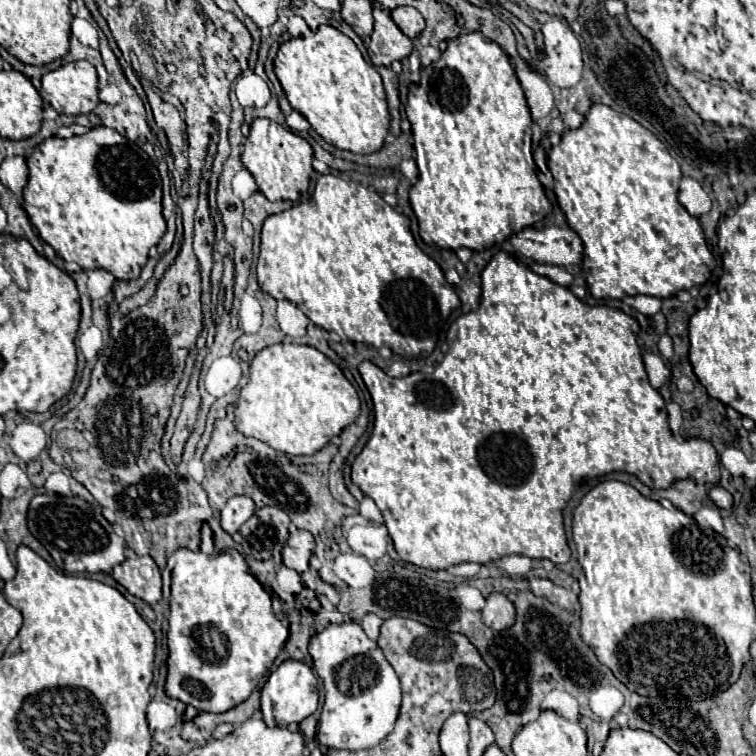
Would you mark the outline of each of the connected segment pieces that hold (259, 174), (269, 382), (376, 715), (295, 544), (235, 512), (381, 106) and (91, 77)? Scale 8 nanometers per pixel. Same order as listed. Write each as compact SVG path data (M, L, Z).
M269 118L253 120L251 132L243 144L241 160L243 160L243 166L253 174L259 190L267 196L267 200L297 202L301 194L305 194L309 188L309 176L313 172L311 168L313 150L309 142Z
M273 344L263 348L249 368L249 382L241 390L235 404L235 428L251 438L257 438L277 452L285 454L315 454L333 436L339 436L345 426L349 426L359 414L359 396L349 380L343 376L339 366L335 366L323 352L313 346L303 344Z
M343 622L315 634L309 642L309 654L325 688L325 704L317 728L319 744L365 750L383 742L393 732L401 708L401 684L383 650L367 638L361 624Z
M291 528L289 538L283 546L283 564L287 568L297 570L299 574L303 574L309 568L309 558L313 552L313 536L307 530L299 530L299 528Z
M233 496L227 500L225 508L221 510L221 528L229 534L235 534L239 526L251 518L255 512L255 504L249 496Z
M323 24L307 38L283 42L275 58L275 76L291 108L301 112L325 142L361 154L383 146L391 118L381 76L363 60L355 42L337 28Z
M85 60L69 62L43 76L41 94L59 114L89 114L99 104L97 72Z

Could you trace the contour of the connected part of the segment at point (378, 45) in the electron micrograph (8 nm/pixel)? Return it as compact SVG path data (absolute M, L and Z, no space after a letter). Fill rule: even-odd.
M373 10L375 28L370 36L369 58L374 66L391 66L393 60L403 60L411 54L411 40L399 30L387 10Z

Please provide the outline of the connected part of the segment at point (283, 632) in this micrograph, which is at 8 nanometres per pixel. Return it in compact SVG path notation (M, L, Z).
M181 548L175 552L175 568L171 578L165 694L169 698L181 700L183 704L195 706L199 712L227 712L247 700L265 672L273 666L287 642L289 626L285 626L273 614L271 596L251 574L245 558L233 548L213 556Z

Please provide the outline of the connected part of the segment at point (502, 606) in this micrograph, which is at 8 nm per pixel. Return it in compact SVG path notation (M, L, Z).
M493 592L487 598L487 604L481 610L481 614L483 614L483 622L493 630L511 628L511 624L515 622L515 606L499 592Z

